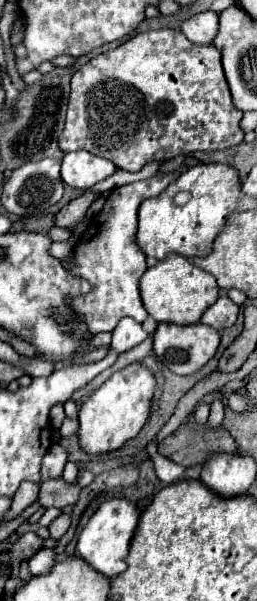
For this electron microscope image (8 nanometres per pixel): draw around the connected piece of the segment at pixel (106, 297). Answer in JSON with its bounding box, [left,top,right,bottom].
[66,174,178,334]

